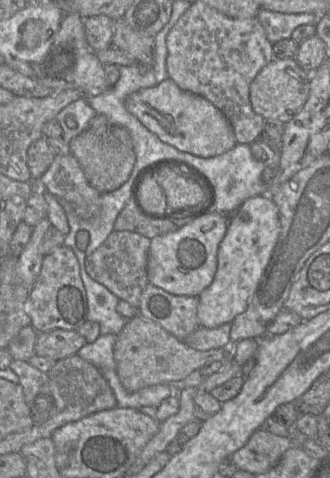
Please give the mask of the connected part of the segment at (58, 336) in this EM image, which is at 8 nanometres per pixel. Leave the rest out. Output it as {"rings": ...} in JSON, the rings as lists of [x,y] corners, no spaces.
{"rings":[[[54,329],[38,332],[35,355],[57,361],[76,354],[86,344],[86,339],[77,330]]]}

